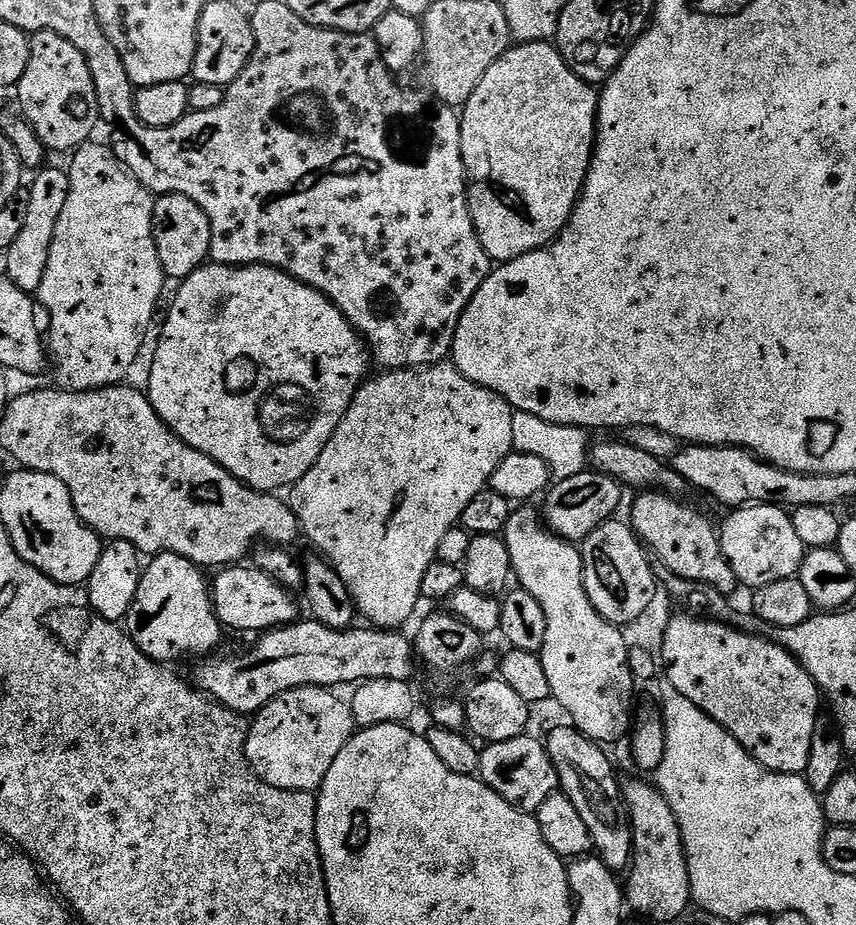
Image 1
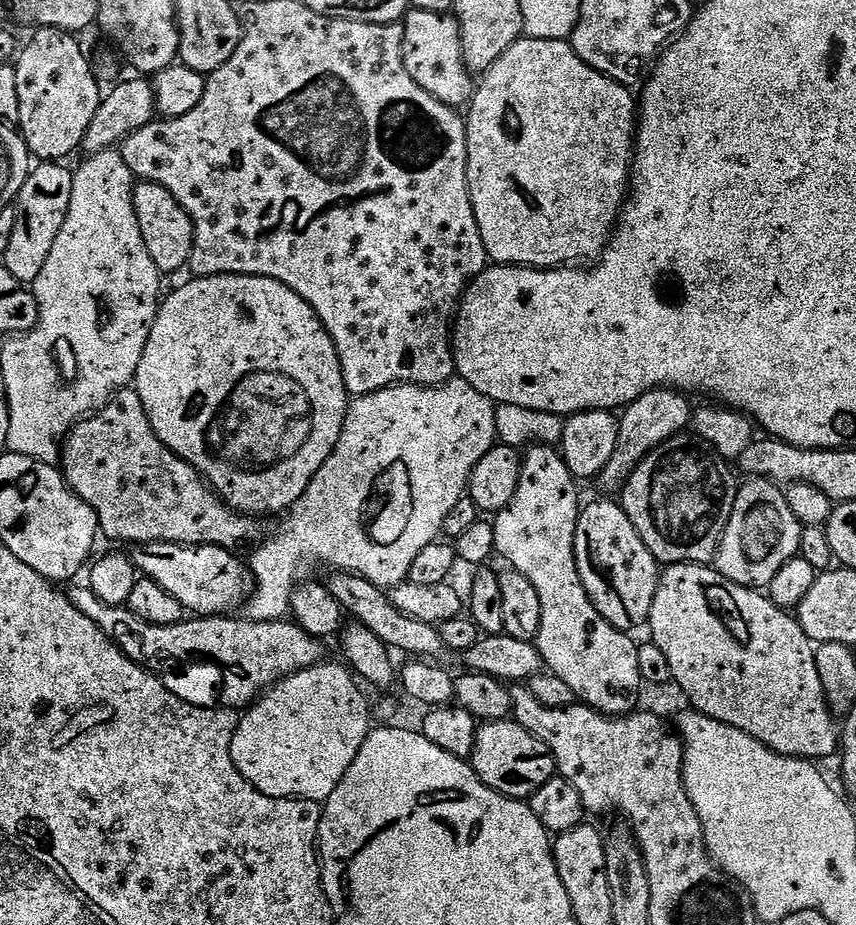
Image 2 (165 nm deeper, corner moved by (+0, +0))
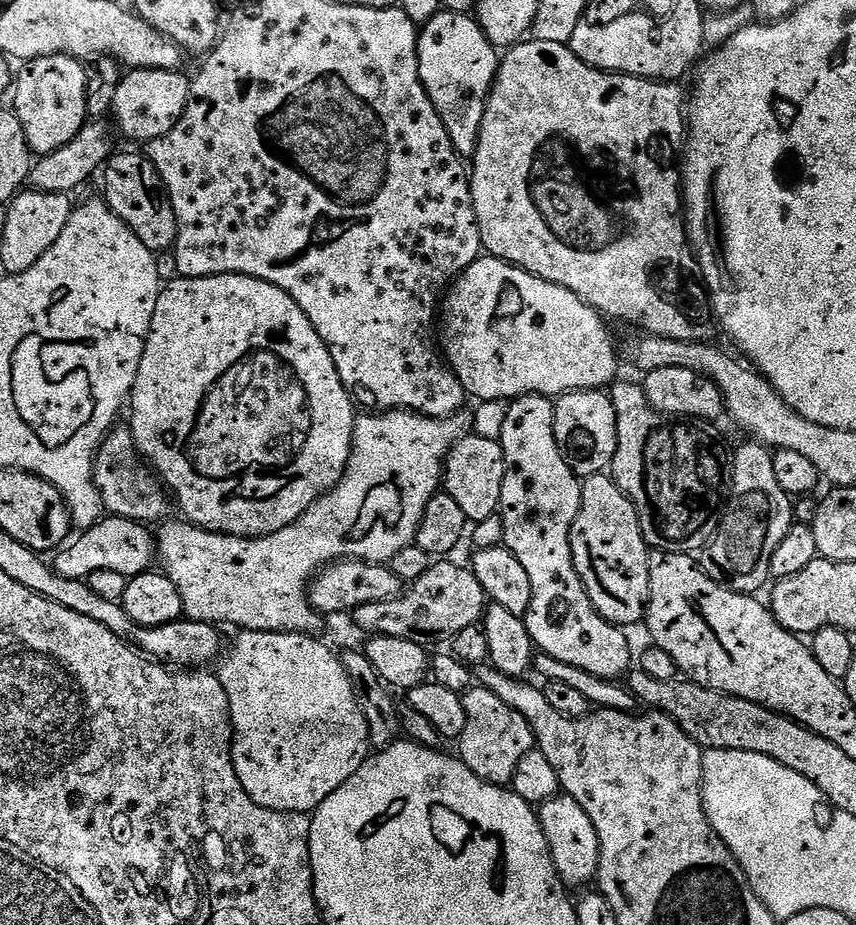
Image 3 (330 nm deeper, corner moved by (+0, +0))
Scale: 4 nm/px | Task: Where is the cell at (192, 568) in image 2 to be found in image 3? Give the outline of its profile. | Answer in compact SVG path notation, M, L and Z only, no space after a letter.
M113 515L101 518L93 528L83 529L76 541L73 539L71 543L55 553L56 572L62 578L83 581L87 581L88 575L98 570L114 570L129 578L140 576L153 567L158 556L157 541L153 533L151 536L148 531L149 529L138 520L127 520Z

